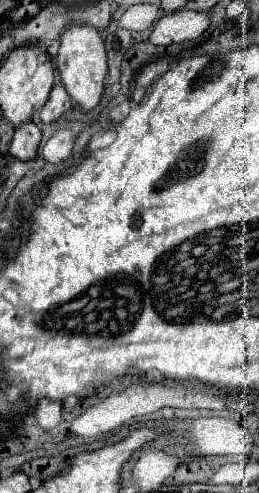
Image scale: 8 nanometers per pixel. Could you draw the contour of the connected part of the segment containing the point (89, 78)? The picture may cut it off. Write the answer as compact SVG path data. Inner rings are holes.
M69 24L61 34L59 42L61 46L57 54L57 68L61 82L65 84L69 96L75 100L77 106L81 106L83 110L95 108L101 100L105 88L105 76L107 76L107 54L105 54L101 32L87 24Z

